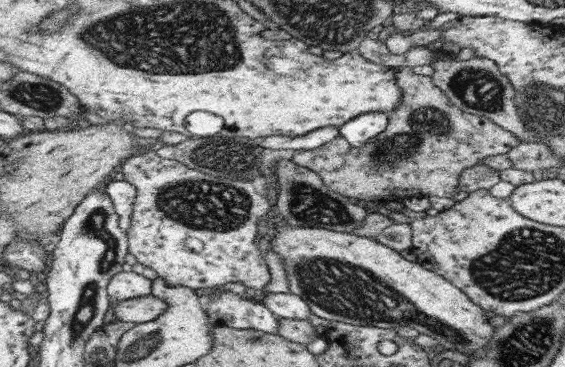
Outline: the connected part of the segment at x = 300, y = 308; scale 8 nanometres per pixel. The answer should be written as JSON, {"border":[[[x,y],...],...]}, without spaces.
{"border":[[[291,292],[264,293],[260,295],[259,300],[279,317],[307,320],[312,315],[312,305]]]}

